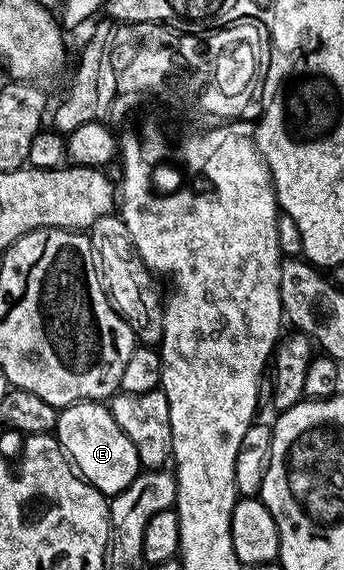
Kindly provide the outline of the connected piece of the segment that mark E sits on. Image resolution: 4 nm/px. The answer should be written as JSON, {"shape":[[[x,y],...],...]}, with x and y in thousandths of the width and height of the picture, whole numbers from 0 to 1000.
{"shape":[[[218,704],[209,711],[183,712],[163,726],[157,765],[221,828],[317,875],[366,861],[413,826],[390,777],[378,777],[378,770],[366,770],[366,756],[331,742],[331,728],[311,709]]]}

